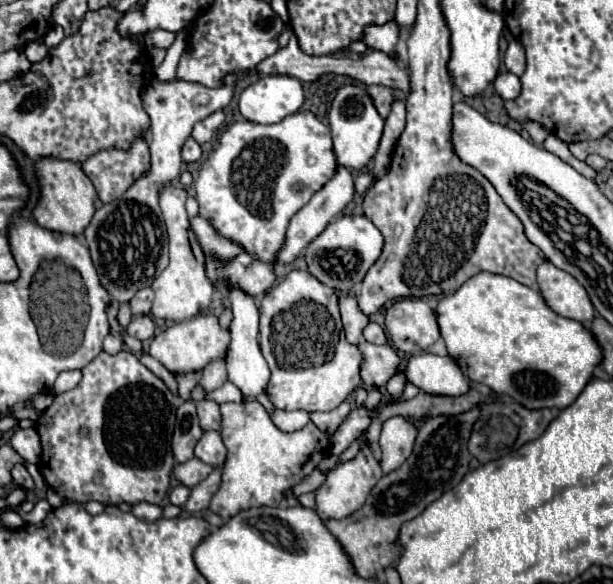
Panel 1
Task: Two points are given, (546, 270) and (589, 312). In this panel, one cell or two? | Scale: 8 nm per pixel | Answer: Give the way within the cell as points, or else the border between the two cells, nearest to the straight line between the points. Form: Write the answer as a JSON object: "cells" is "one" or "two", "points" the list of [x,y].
{"cells":"one","points":[[553,287]]}

